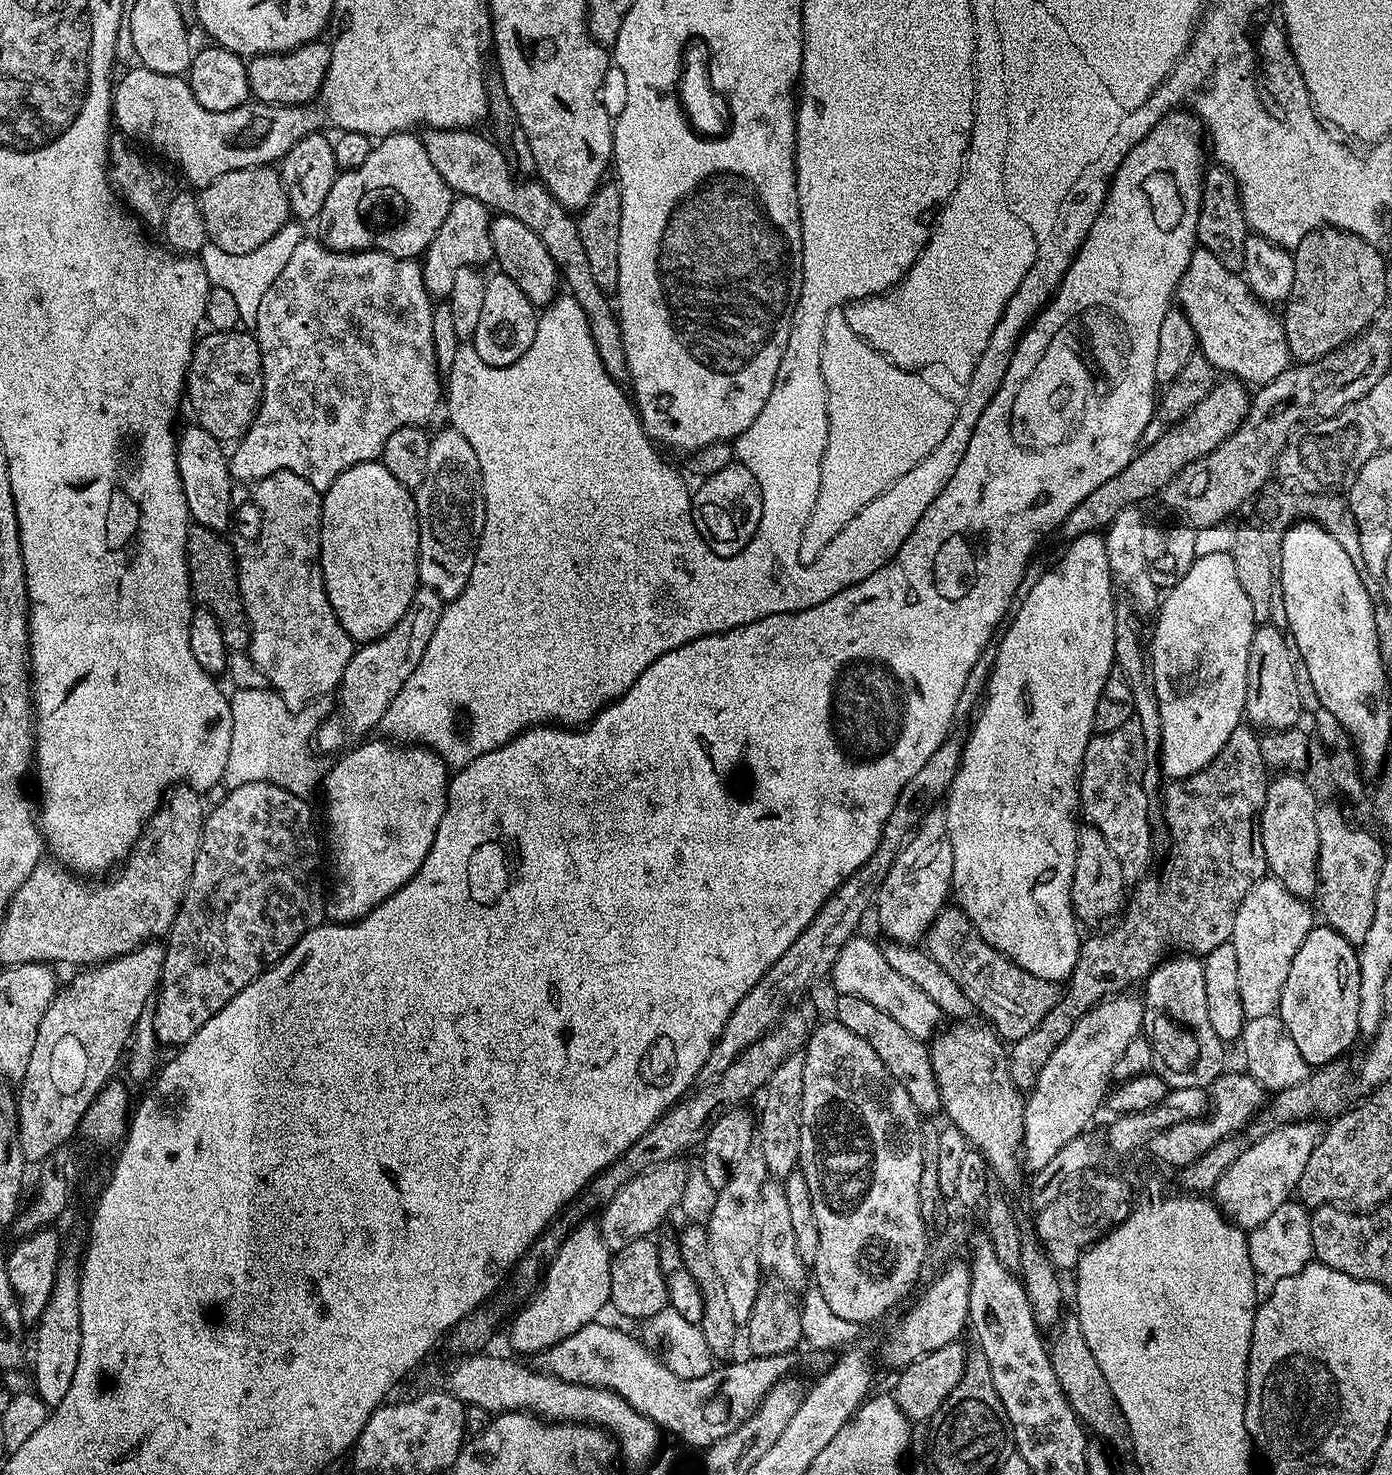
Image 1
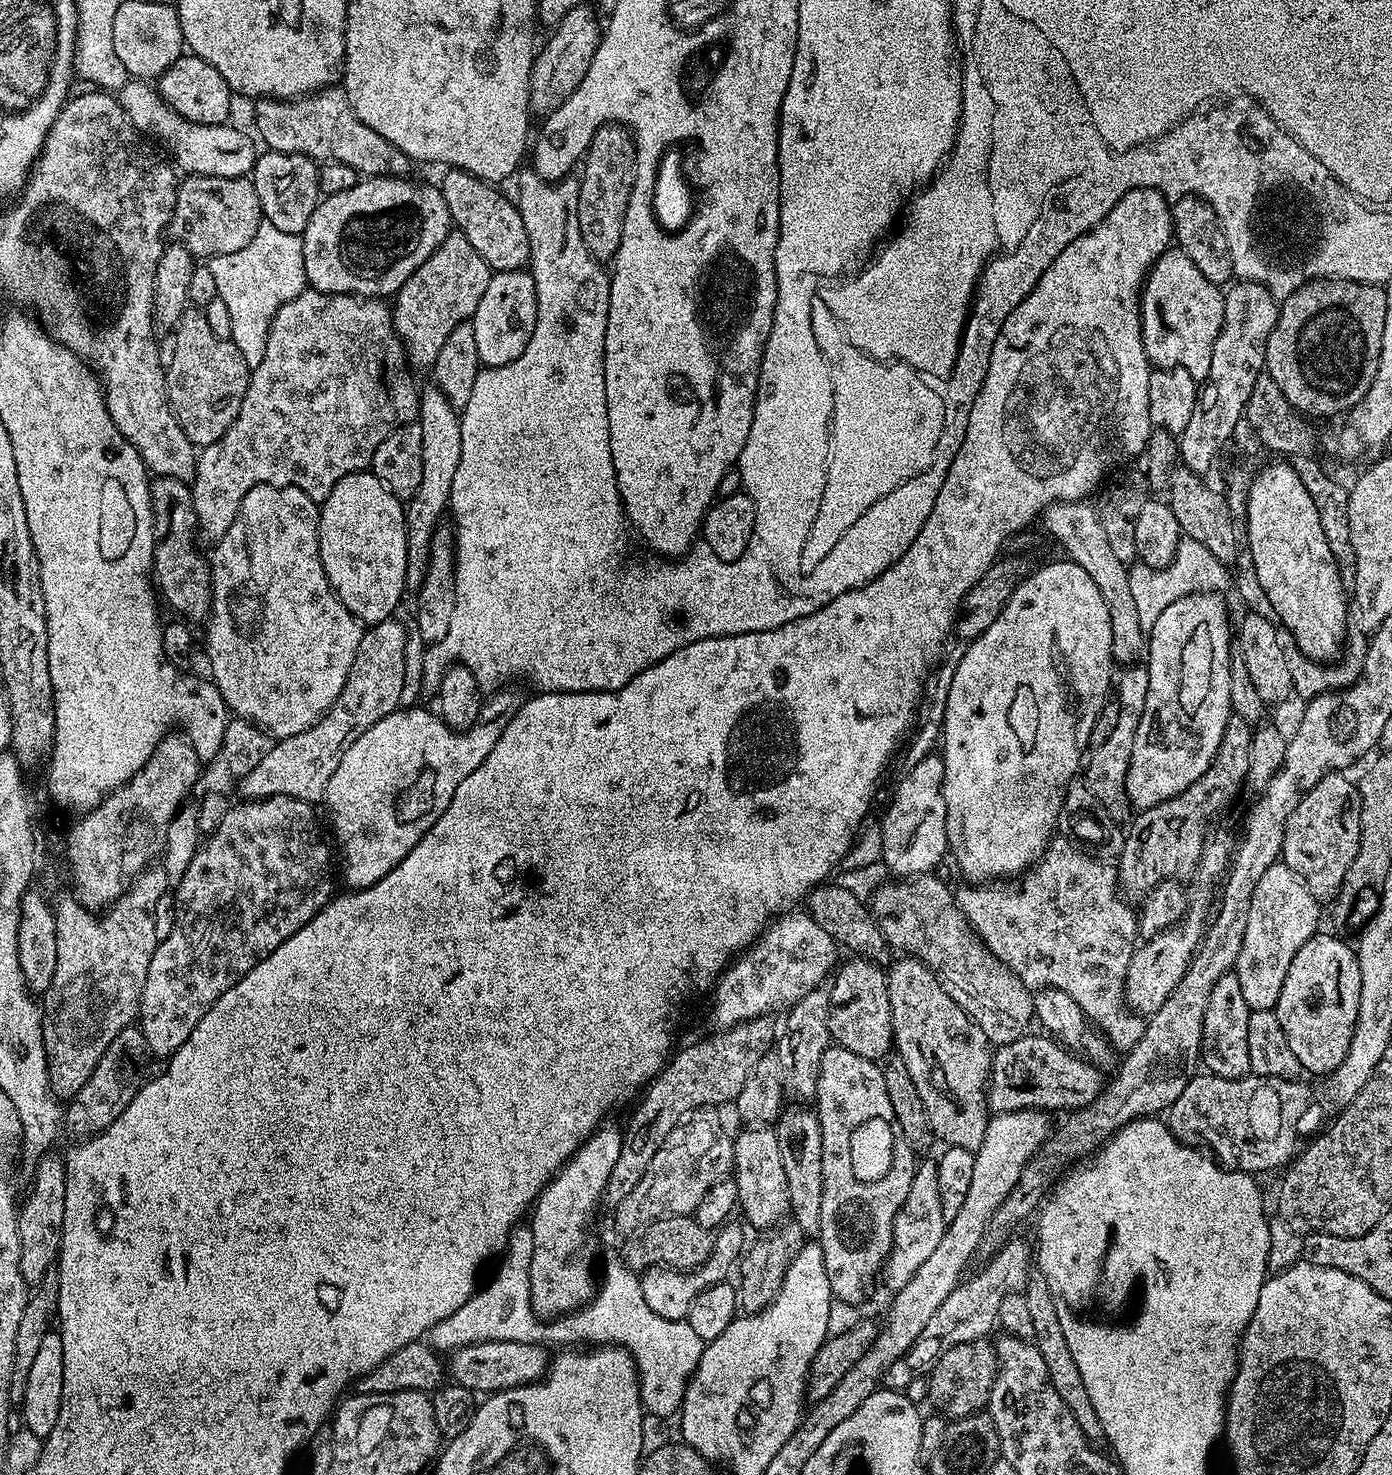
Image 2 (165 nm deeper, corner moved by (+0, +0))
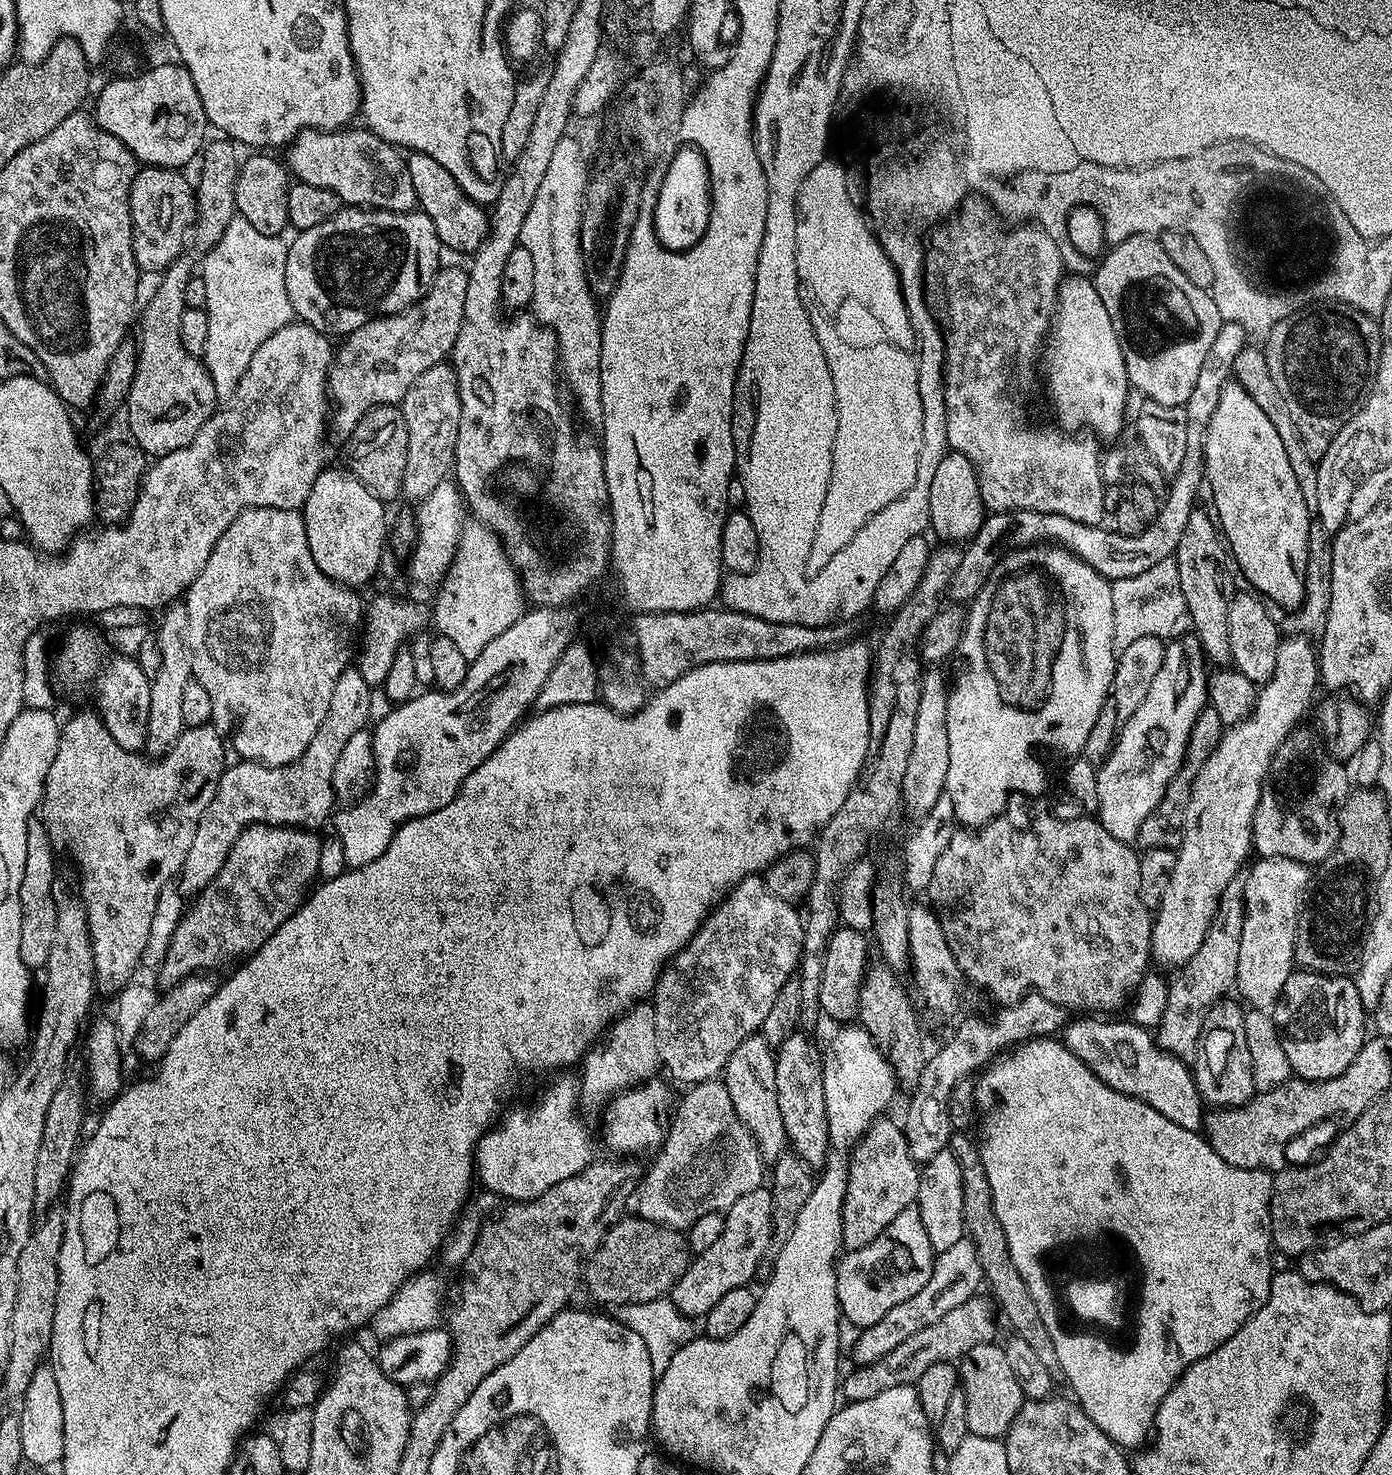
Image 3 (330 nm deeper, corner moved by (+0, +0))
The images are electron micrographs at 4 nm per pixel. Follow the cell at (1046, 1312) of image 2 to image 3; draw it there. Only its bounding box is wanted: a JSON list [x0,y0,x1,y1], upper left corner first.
[950,1130,1060,1374]

